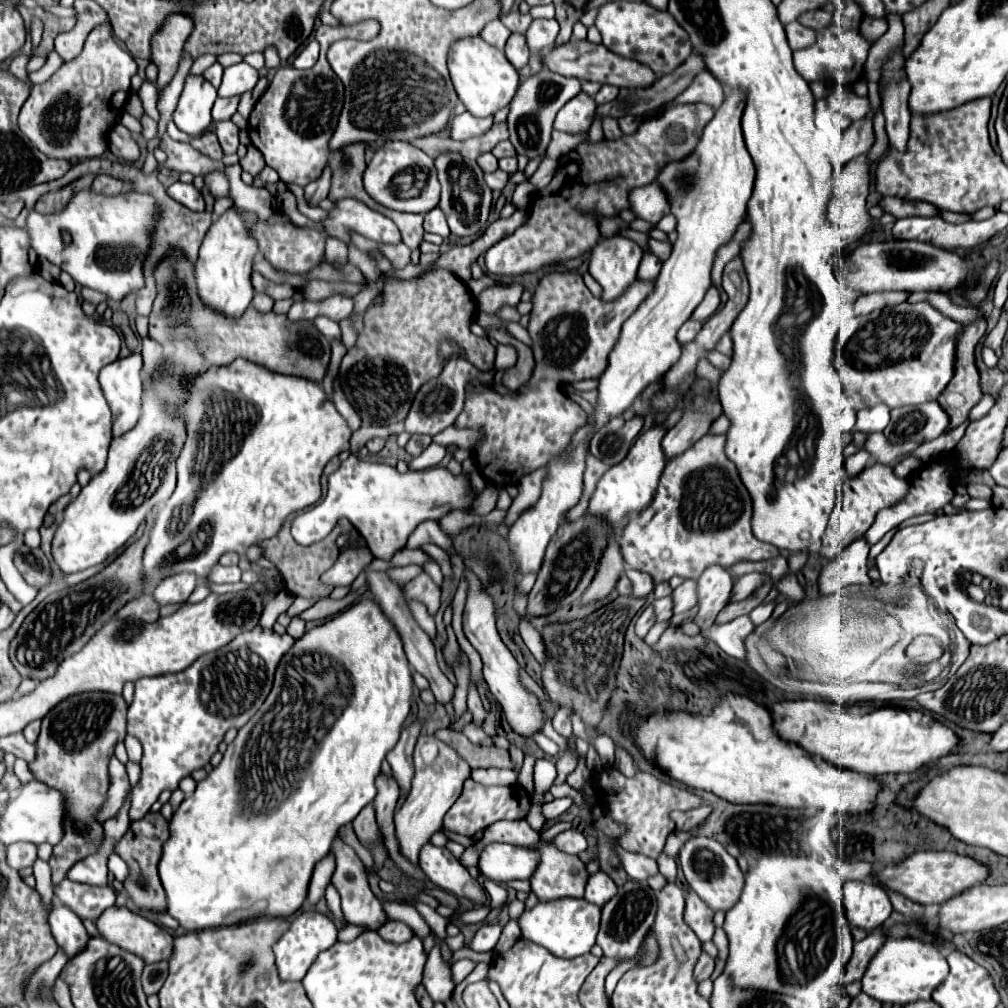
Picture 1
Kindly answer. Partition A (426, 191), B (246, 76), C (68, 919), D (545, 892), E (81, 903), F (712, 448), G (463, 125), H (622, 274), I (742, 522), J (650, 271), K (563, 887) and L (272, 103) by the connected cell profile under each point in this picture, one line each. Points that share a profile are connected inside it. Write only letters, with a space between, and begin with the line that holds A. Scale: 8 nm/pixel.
A
B
C
D K
E
F I
G
H
J
L

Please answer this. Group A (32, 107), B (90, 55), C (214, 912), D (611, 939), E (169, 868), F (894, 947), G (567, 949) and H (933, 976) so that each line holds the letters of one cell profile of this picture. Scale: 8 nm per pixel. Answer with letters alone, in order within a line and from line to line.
A B
C E
D
F H
G

